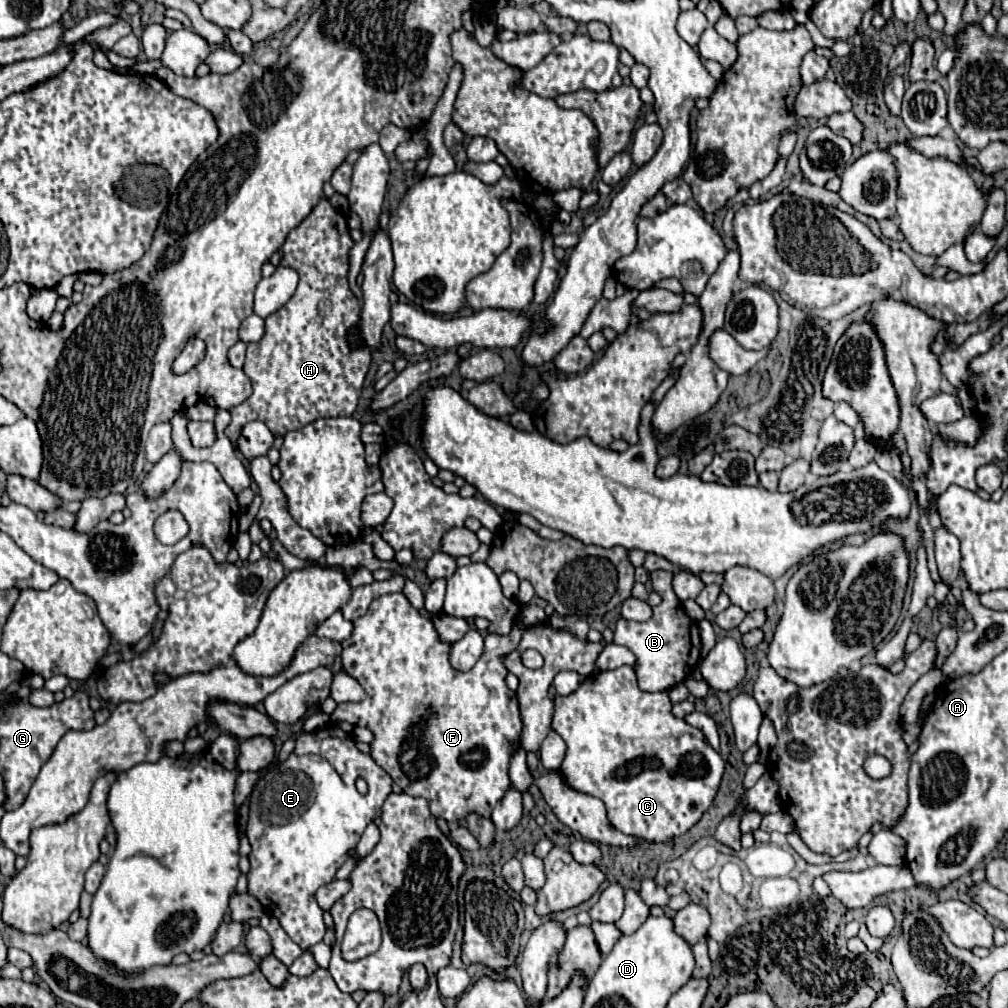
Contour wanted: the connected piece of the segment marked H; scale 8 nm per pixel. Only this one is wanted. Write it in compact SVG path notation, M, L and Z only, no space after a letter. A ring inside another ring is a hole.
M322 197L320 203L312 209L312 213L292 233L288 233L282 245L280 265L294 269L300 281L290 301L280 311L266 317L264 337L258 343L247 345L243 371L252 381L254 393L242 403L242 411L230 411L232 419L224 433L232 441L234 449L238 447L236 441L240 437L242 427L250 421L262 421L274 437L284 437L288 431L302 429L304 425L320 417L350 417L356 411L364 377L370 367L370 349L352 349L346 343L348 329L354 327L360 319L360 301L348 285L348 257L352 247L354 241L350 237L346 217L338 209L334 209L326 197Z

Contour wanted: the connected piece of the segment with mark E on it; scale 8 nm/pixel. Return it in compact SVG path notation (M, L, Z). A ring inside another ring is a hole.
M338 723L316 729L312 737L310 733L300 739L296 737L292 755L254 785L246 827L252 847L248 893L262 903L266 913L280 921L288 937L302 949L322 941L326 931L322 921L324 911L314 899L316 889L334 879L338 867L348 859L348 851L360 841L366 825L380 815L382 803L390 793L390 775L370 755L360 753L352 735L342 731ZM328 777L342 777L342 781ZM356 777L364 777L368 795L356 791Z

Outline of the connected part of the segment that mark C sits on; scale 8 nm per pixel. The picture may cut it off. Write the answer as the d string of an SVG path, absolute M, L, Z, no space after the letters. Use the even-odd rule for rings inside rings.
M630 665L588 675L574 693L556 697L554 707L552 729L568 745L566 761L560 767L566 785L604 801L608 819L618 831L654 843L670 841L686 833L714 801L725 772L723 757L708 748L710 745L699 729L672 715L666 691L640 691Z

